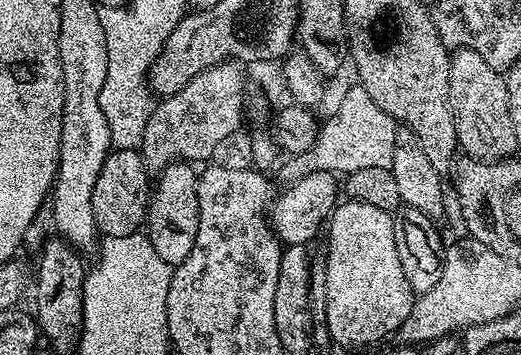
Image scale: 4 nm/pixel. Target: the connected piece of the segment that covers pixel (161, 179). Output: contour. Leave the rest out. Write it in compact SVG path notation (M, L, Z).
M183 162L168 166L157 177L152 188L150 197L150 208L146 211L146 222L144 225L145 235L150 237L152 246L164 262L177 266L192 254L192 246L196 246L196 230L200 230L200 202L198 201L198 172L189 163Z

